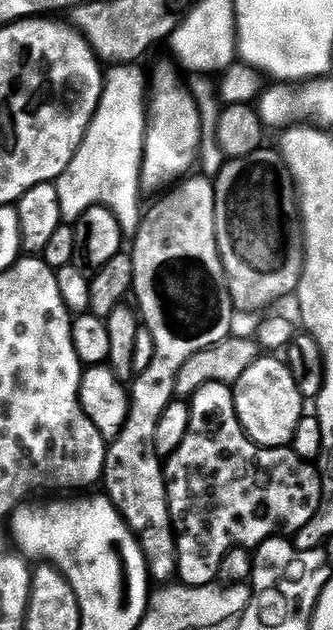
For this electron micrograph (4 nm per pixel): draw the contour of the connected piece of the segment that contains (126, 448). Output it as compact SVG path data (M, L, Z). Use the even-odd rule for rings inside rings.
M187 177L179 181L169 192L157 199L158 203L150 211L141 215L138 233L133 235L134 250L134 289L133 297L140 311L141 321L152 334L155 352L152 362L133 379L129 387L130 411L126 417L120 436L116 436L107 445L106 463L102 473L102 482L106 490L105 497L110 499L115 508L122 513L122 519L136 536L146 557L146 569L155 583L163 583L175 577L178 568L178 545L174 543L174 525L168 504L166 491L166 472L163 455L156 452L156 428L160 428L160 416L164 416L164 408L175 401L176 376L180 368L196 352L204 352L204 348L212 348L212 344L220 344L231 337L234 326L234 301L226 283L226 269L218 247L218 225L216 224L216 195L214 182L209 177Z

